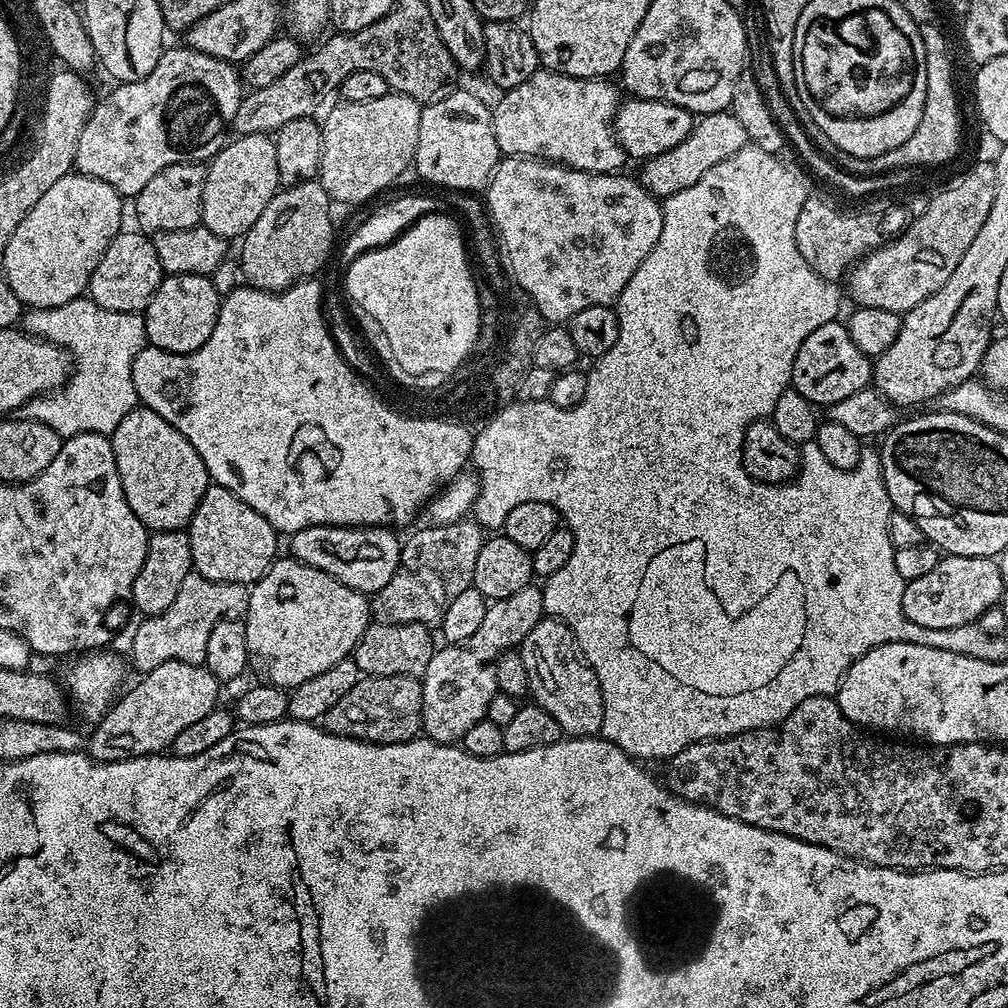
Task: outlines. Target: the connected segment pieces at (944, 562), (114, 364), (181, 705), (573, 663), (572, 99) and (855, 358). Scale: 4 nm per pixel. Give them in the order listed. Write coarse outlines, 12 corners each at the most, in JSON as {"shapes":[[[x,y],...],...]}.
{"shapes":[[[987,556],[940,558],[905,583],[902,610],[930,630],[975,624],[1006,591]],[[91,298],[28,308],[30,336],[67,350],[63,387],[22,409],[61,438],[108,436],[138,406],[139,312]],[[177,660],[95,721],[105,764],[163,753],[218,706],[221,681]],[[542,619],[518,651],[561,733],[597,735],[602,690],[572,631]],[[537,70],[492,108],[504,156],[619,173],[608,78]],[[839,319],[818,326],[790,384],[813,406],[869,387],[873,361]]]}

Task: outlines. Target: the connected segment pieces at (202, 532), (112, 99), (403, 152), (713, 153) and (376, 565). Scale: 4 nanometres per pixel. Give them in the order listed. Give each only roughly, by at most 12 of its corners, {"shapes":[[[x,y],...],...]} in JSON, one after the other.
{"shapes":[[[209,483],[188,523],[192,567],[253,585],[277,559],[258,510]],[[165,47],[88,115],[74,168],[137,196],[226,143],[237,65]],[[421,101],[340,102],[318,179],[360,204],[413,167]],[[731,110],[703,113],[674,150],[643,161],[657,198],[749,147]],[[306,526],[291,559],[375,594],[400,565],[391,527]]]}

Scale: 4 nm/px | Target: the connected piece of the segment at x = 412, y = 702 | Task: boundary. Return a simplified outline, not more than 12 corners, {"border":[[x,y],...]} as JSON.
{"border":[[364,676],[319,720],[335,736],[421,735],[414,676]]}

